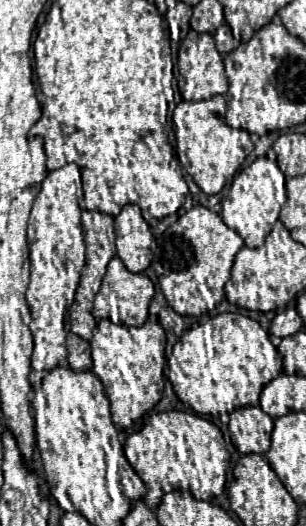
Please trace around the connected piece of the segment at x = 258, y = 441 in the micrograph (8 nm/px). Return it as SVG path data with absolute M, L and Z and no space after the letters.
M240 407L230 413L232 443L240 453L266 453L274 421L260 407Z

